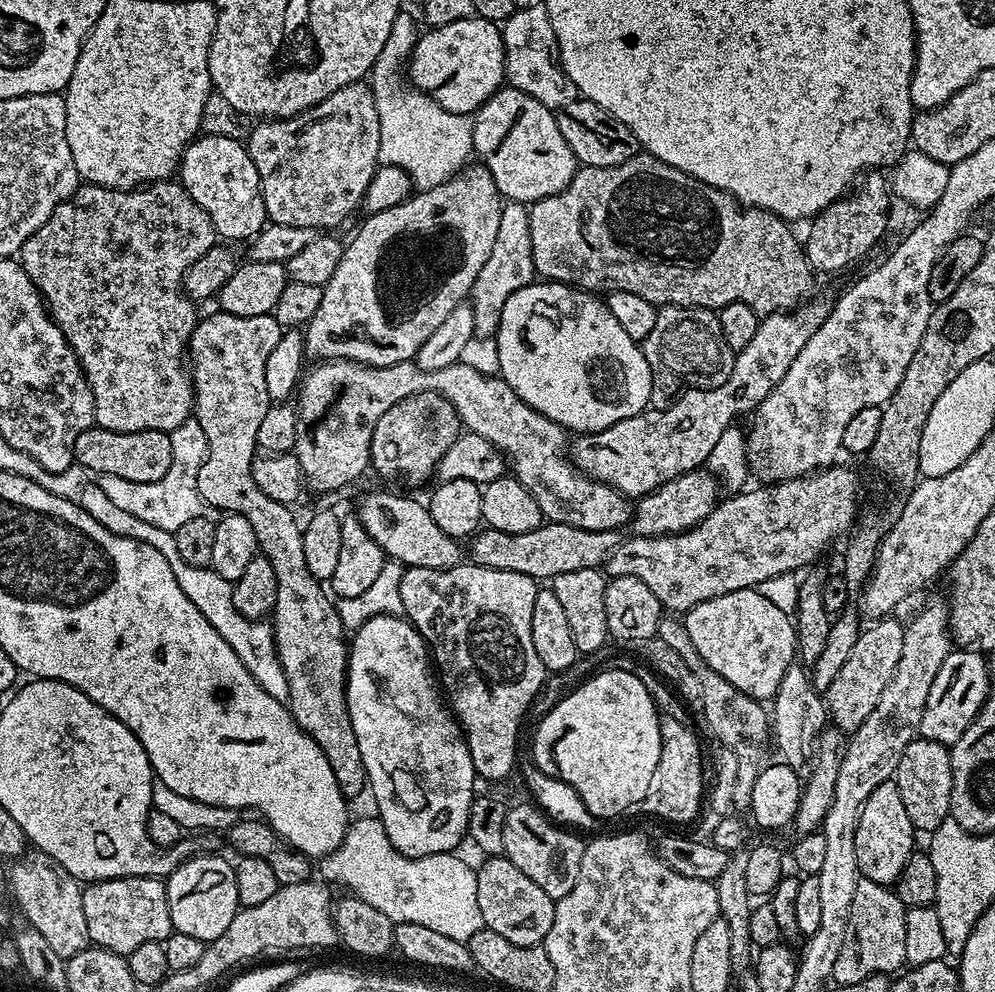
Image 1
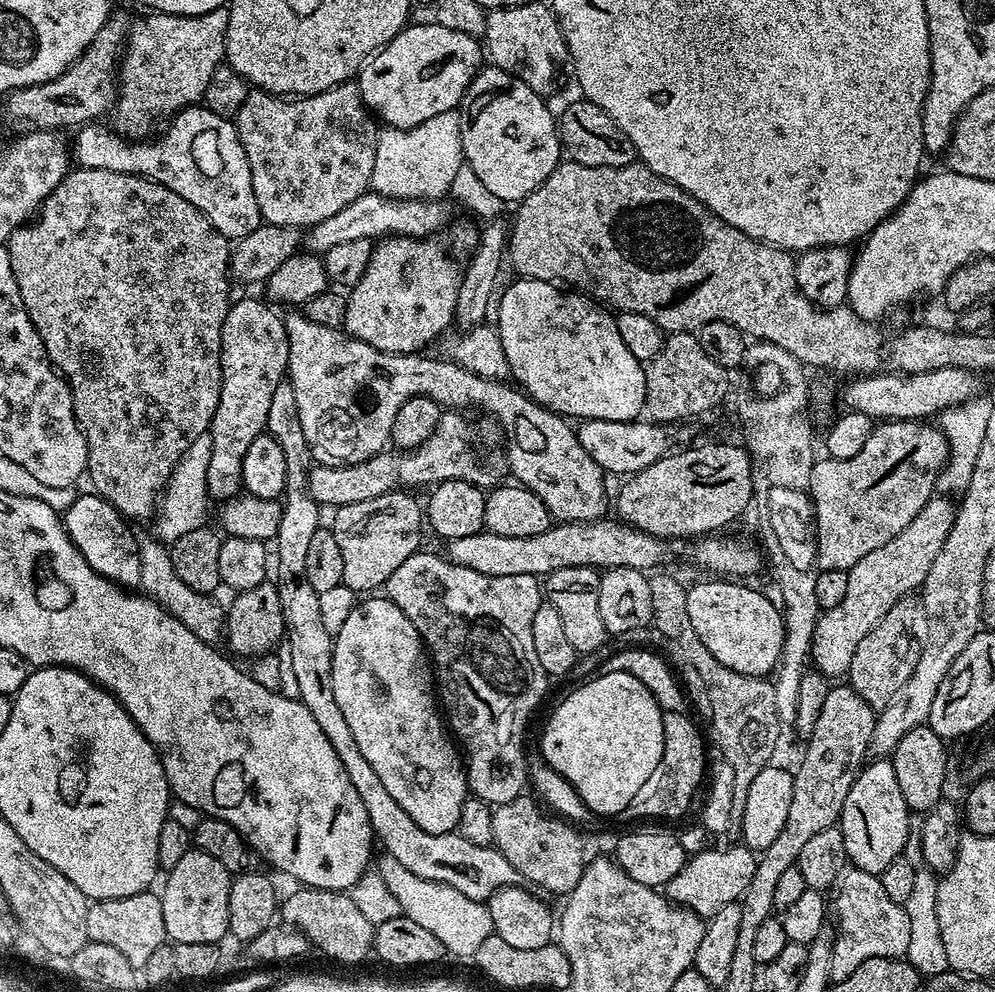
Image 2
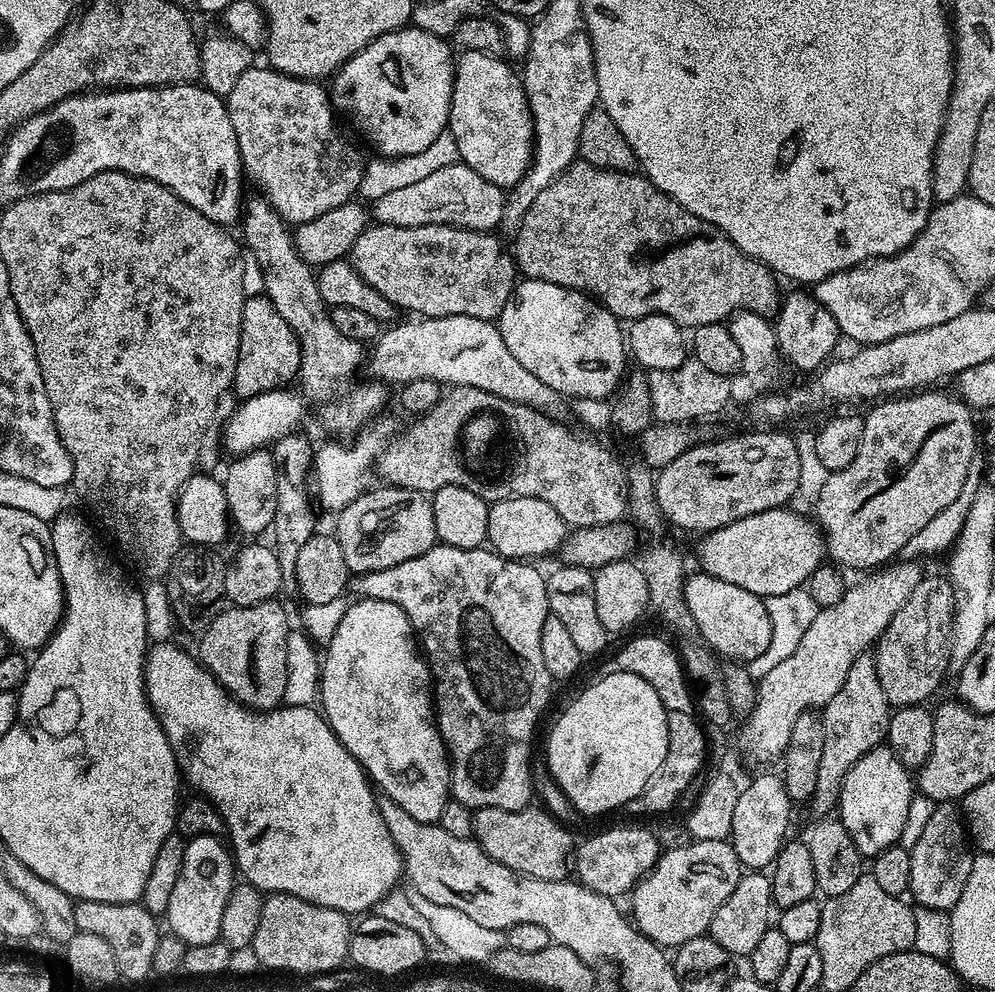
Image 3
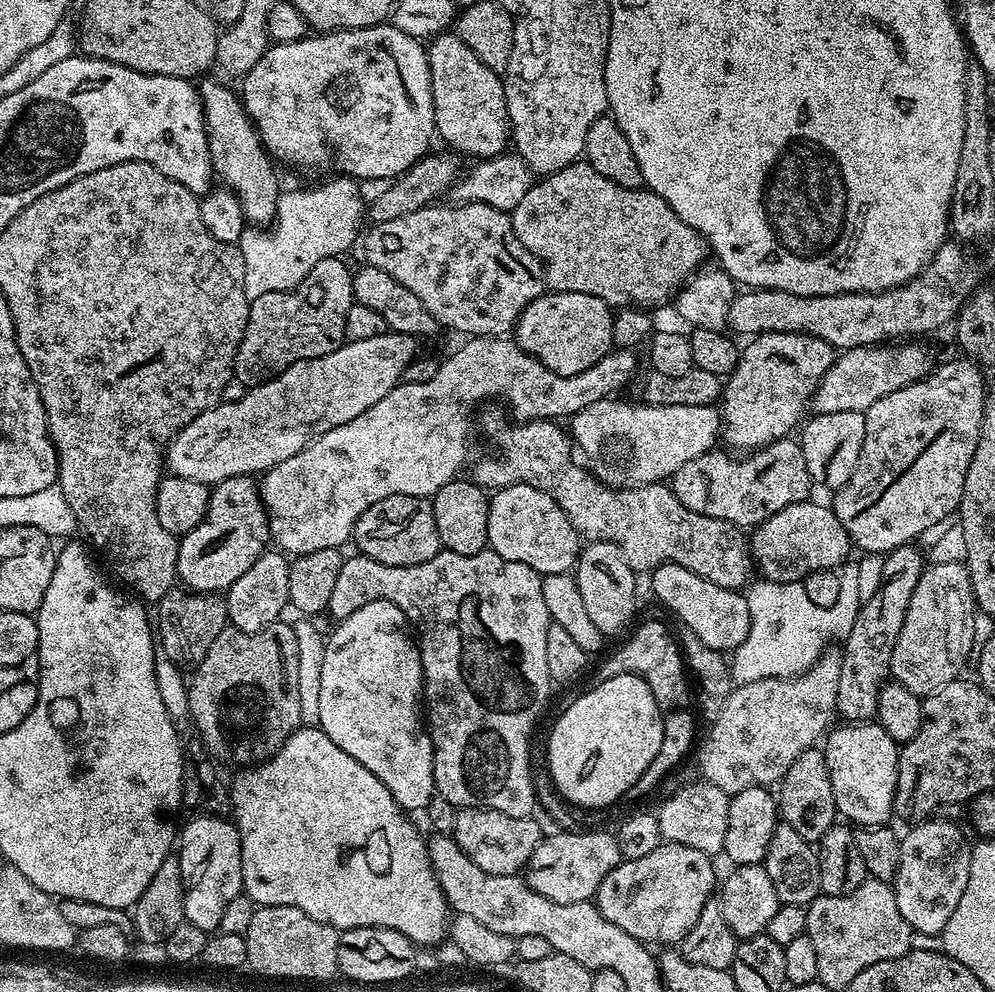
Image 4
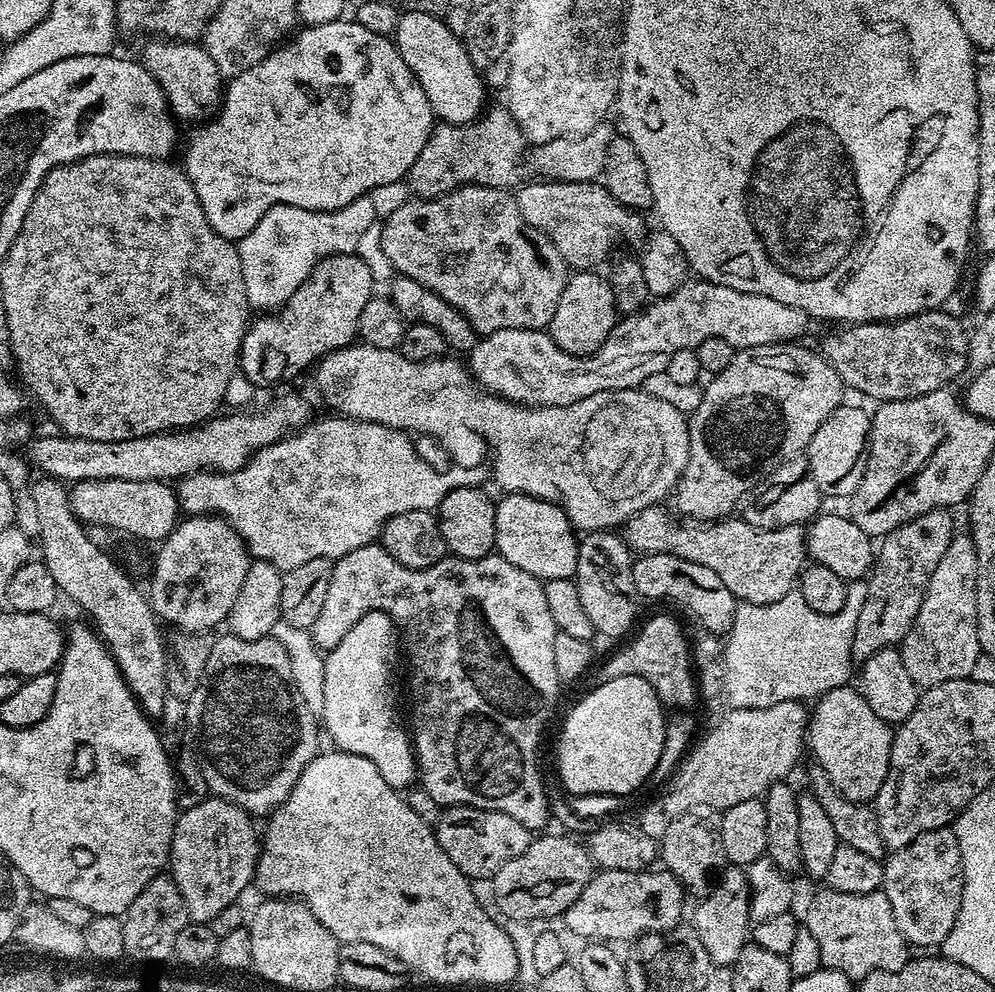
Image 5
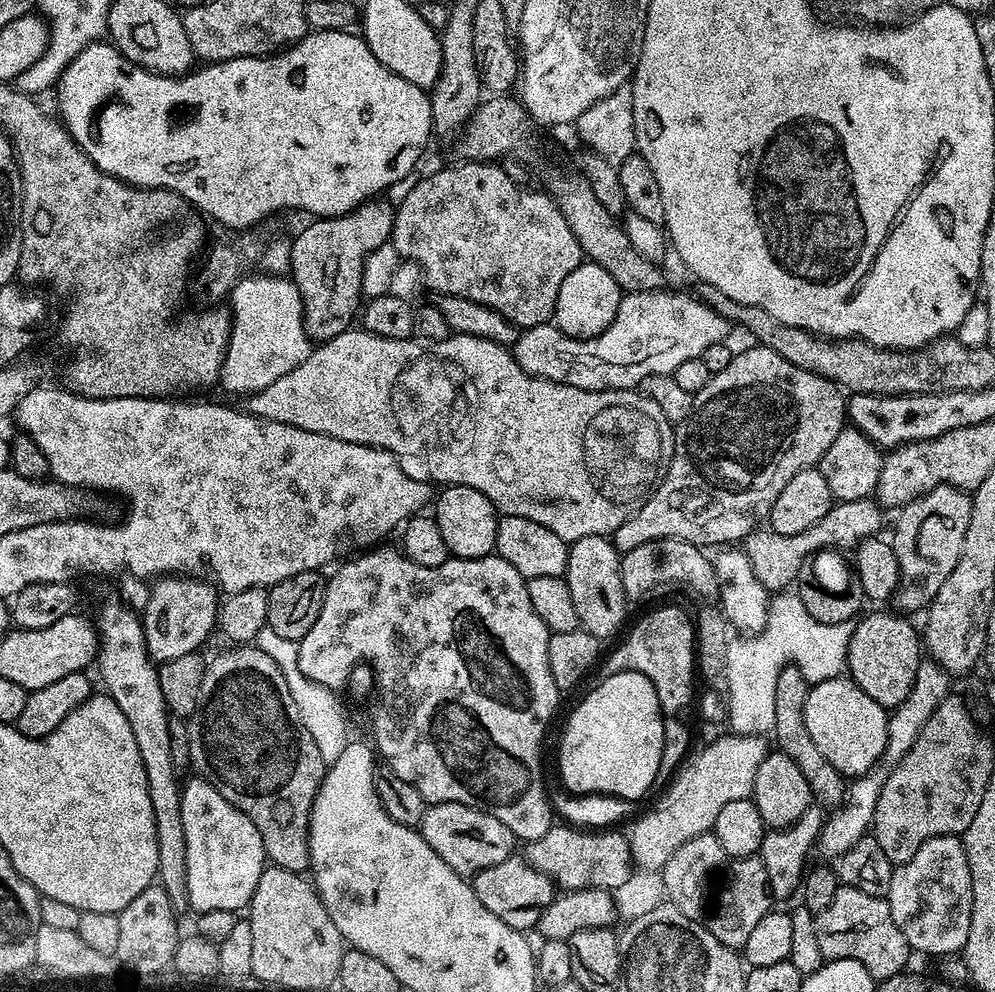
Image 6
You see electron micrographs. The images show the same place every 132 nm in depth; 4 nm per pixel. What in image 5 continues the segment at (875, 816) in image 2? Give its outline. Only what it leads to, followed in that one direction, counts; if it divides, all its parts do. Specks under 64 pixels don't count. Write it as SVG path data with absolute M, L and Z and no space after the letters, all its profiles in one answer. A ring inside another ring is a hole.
M845 686L825 692L810 712L807 747L816 755L815 763L830 778L836 790L851 800L875 801L888 773L893 729L874 710L855 687Z

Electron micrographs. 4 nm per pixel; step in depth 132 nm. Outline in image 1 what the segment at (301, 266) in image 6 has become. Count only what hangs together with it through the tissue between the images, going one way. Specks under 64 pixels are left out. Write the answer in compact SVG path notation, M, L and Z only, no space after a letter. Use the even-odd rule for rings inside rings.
M219 310L213 312L213 316L208 316L205 320L203 317L197 323L192 337L188 340L186 353L190 361L190 376L194 381L194 419L203 426L208 439L208 458L204 462L204 468L198 470L198 494L207 502L209 509L217 508L217 513L220 514L233 512L246 518L246 522L254 526L259 555L266 557L270 566L274 566L274 574L278 577L278 598L270 613L270 623L276 639L278 658L282 662L282 670L286 670L286 682L290 686L286 703L302 730L306 730L306 734L310 734L310 738L314 738L314 742L322 746L322 754L326 754L330 770L334 770L334 778L338 778L338 786L344 797L353 798L352 796L368 788L368 775L348 713L346 685L350 644L346 636L344 640L346 629L333 597L326 591L325 585L316 580L314 574L310 574L310 566L306 566L306 553L302 546L304 529L301 521L296 521L293 509L289 505L274 502L266 494L262 494L262 490L258 490L258 482L254 482L252 473L252 462L258 455L258 426L262 426L262 418L266 418L270 407L266 390L266 358L270 358L270 350L278 346L282 329L272 314L238 318L234 314L226 314Z

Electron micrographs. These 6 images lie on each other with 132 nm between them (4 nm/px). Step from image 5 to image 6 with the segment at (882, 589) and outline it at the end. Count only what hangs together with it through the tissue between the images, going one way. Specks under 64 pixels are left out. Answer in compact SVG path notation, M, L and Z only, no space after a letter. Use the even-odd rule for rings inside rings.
M949 484L938 486L922 494L914 502L899 509L896 529L890 535L890 543L898 558L900 584L894 593L894 604L904 614L927 609L942 582L950 578L950 570L958 566L962 554L962 538L966 538L966 526L970 526L971 495L965 489Z

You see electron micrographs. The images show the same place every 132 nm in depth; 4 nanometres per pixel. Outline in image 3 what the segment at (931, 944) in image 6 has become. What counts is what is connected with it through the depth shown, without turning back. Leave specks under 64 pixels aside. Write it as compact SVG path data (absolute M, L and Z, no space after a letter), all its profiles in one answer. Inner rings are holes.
M937 806L918 842L910 845L910 896L916 899L915 903L919 906L948 912L958 898L962 898L973 859L974 852L961 813L952 806Z

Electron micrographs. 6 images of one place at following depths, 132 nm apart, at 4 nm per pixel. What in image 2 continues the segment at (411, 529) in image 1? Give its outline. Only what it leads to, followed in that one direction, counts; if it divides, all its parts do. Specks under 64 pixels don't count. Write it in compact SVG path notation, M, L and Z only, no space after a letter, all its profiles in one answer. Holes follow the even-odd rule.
M605 518L602 520L594 520L590 524L569 524L567 522L556 522L553 523L551 528L546 529L542 534L530 534L530 538L506 538L506 534L494 534L493 532L485 530L479 532L478 534L470 534L466 538L454 538L453 540L447 541L446 548L448 548L448 552L446 551L446 556L447 559L452 560L455 564L461 564L462 566L466 566L472 570L478 570L480 574L490 574L494 578L506 578L510 574L530 574L531 576L535 576L537 578L543 578L547 576L549 572L553 572L559 568L565 568L566 566L582 566L583 568L595 568L597 570L607 570L609 568L638 568L641 570L649 570L648 568L654 567L655 564L662 563L668 555L688 555L694 563L698 564L702 568L705 568L705 570L708 571L708 574L715 574L720 578L748 578L744 576L754 575L755 572L760 568L760 556L762 560L761 549L759 552L759 550L756 549L755 546L752 545L748 540L735 540L735 538L732 536L723 536L724 535L720 534L709 534L693 539L691 542L688 540L659 540L657 536L651 536L642 530L638 530L633 524L625 524L616 518Z

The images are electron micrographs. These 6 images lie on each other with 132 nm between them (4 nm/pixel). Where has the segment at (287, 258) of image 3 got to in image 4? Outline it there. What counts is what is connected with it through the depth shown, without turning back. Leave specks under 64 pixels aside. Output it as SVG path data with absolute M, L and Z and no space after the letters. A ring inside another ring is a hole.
M204 78L199 81L200 105L204 108L204 125L208 134L212 170L236 195L240 212L252 226L268 226L276 216L282 185L276 177L277 165L269 156L254 121L244 111L244 101L224 84Z

